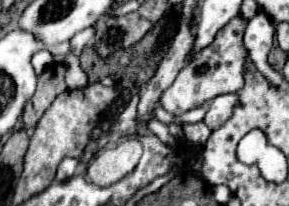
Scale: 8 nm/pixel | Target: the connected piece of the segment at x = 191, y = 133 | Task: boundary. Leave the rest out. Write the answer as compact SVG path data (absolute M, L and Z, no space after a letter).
M184 123L182 129L184 129L186 139L192 141L192 143L198 143L198 145L202 145L208 139L208 135L210 135L210 129L206 127L206 123L196 123L196 125Z

